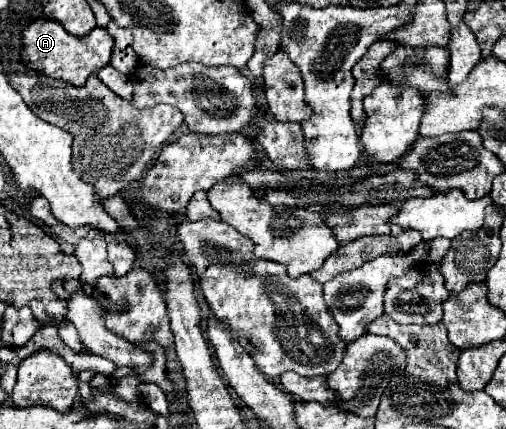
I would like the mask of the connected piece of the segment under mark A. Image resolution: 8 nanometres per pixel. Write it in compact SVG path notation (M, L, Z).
M44 17L32 21L22 31L22 43L24 43L22 61L26 67L36 69L48 77L66 81L74 87L82 87L92 73L98 73L102 67L110 65L110 57L114 51L114 37L102 27L94 27L84 37L74 37L74 35L66 33L64 27L60 27L58 23L52 23L50 19L44 19Z

